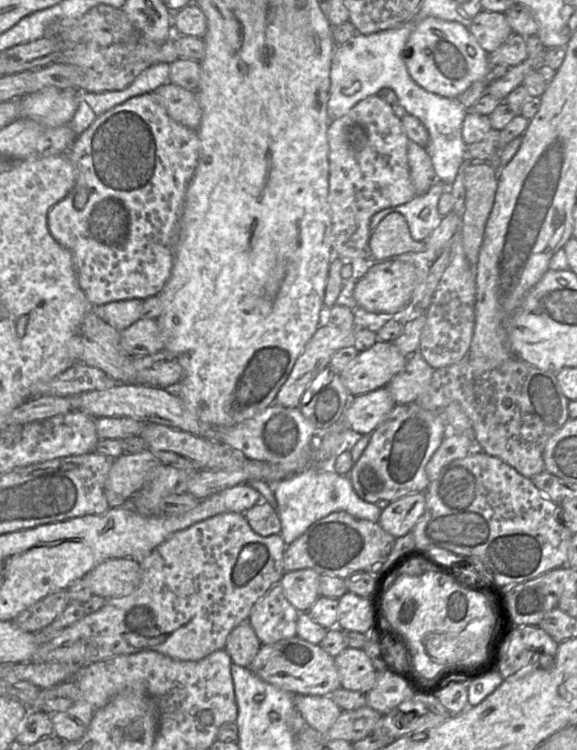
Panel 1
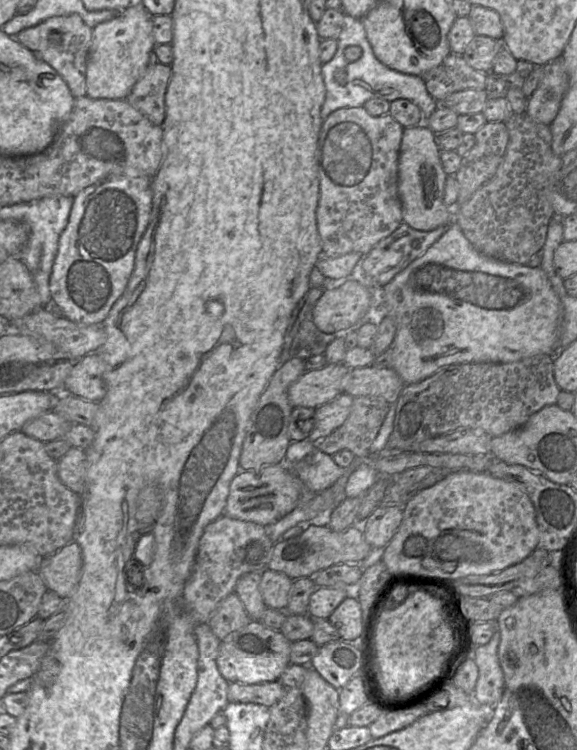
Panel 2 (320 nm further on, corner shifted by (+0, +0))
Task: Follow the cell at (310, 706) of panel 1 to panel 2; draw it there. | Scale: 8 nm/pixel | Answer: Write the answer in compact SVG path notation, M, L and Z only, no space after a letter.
M278 681L259 684L229 683L227 691L228 703L255 703L267 706L276 704L285 694L286 688Z

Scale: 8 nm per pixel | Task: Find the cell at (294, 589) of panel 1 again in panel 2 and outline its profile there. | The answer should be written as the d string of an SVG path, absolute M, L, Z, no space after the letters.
M266 568L261 572L260 592L267 608L286 611L293 580L284 573Z

